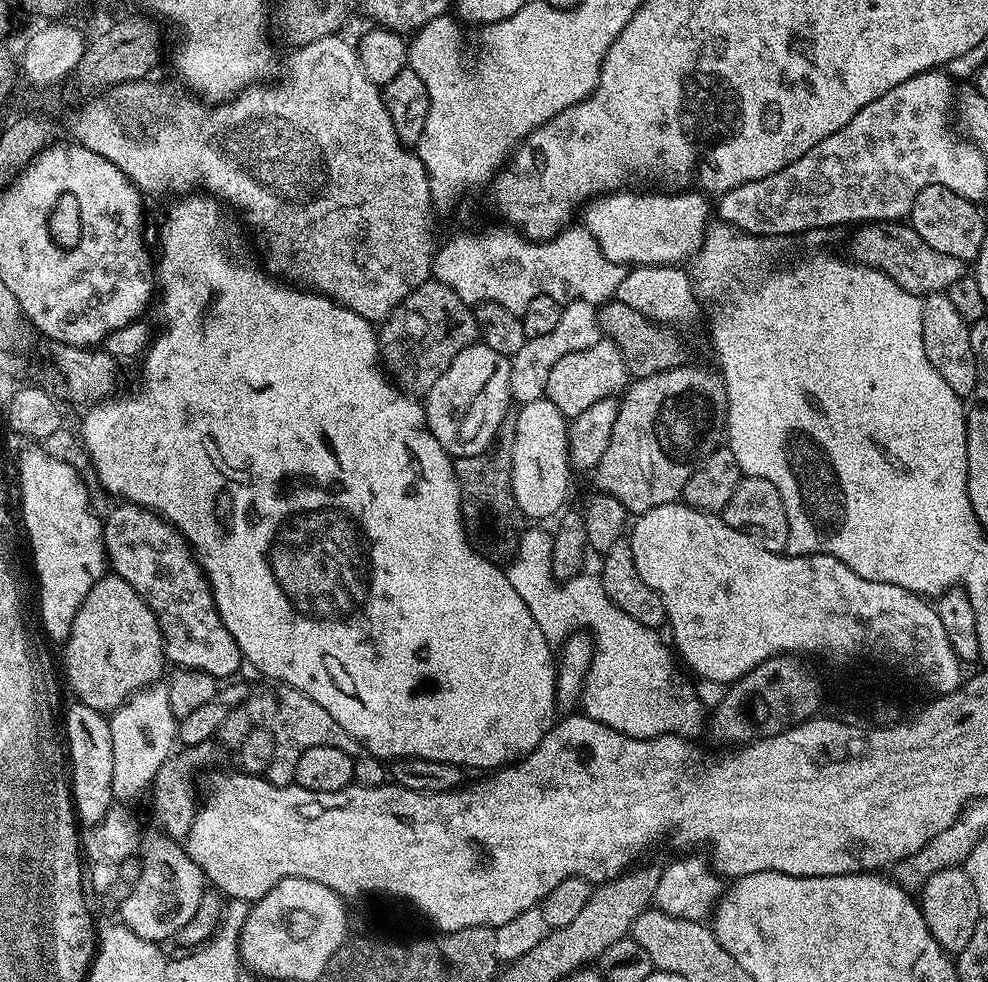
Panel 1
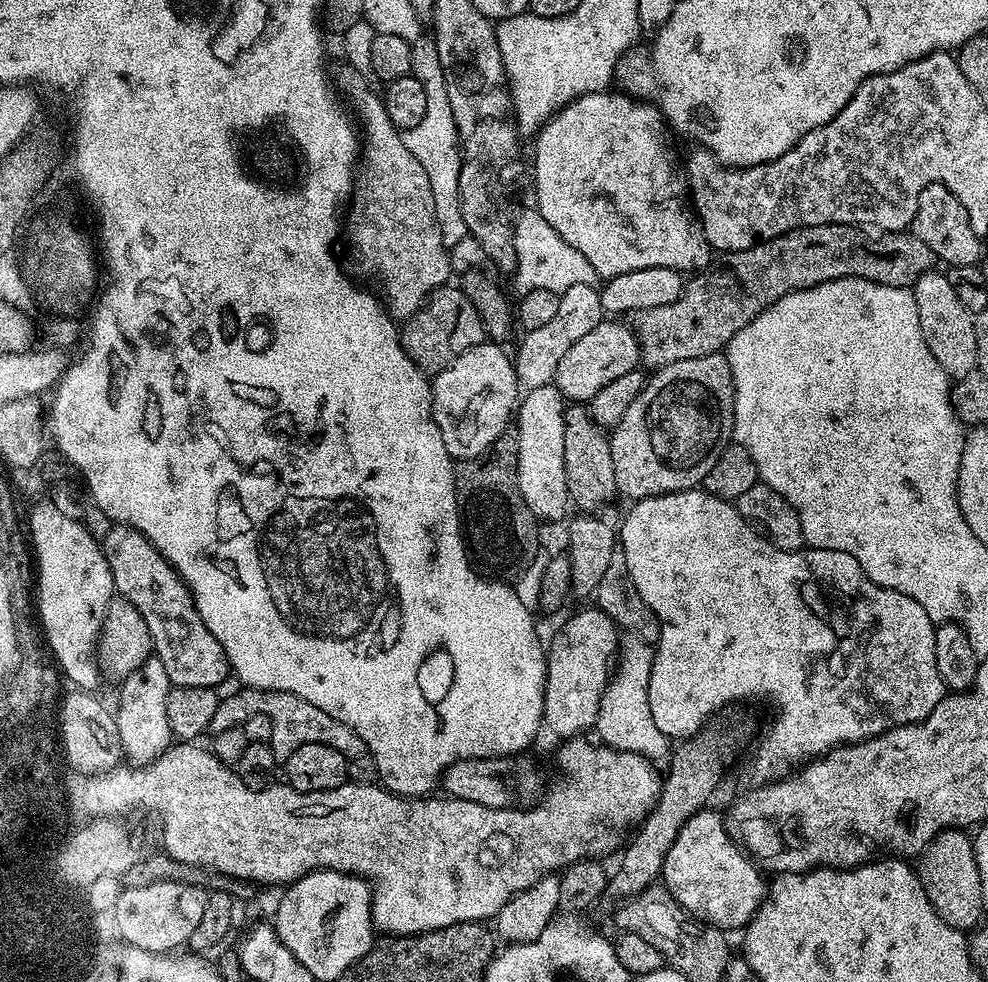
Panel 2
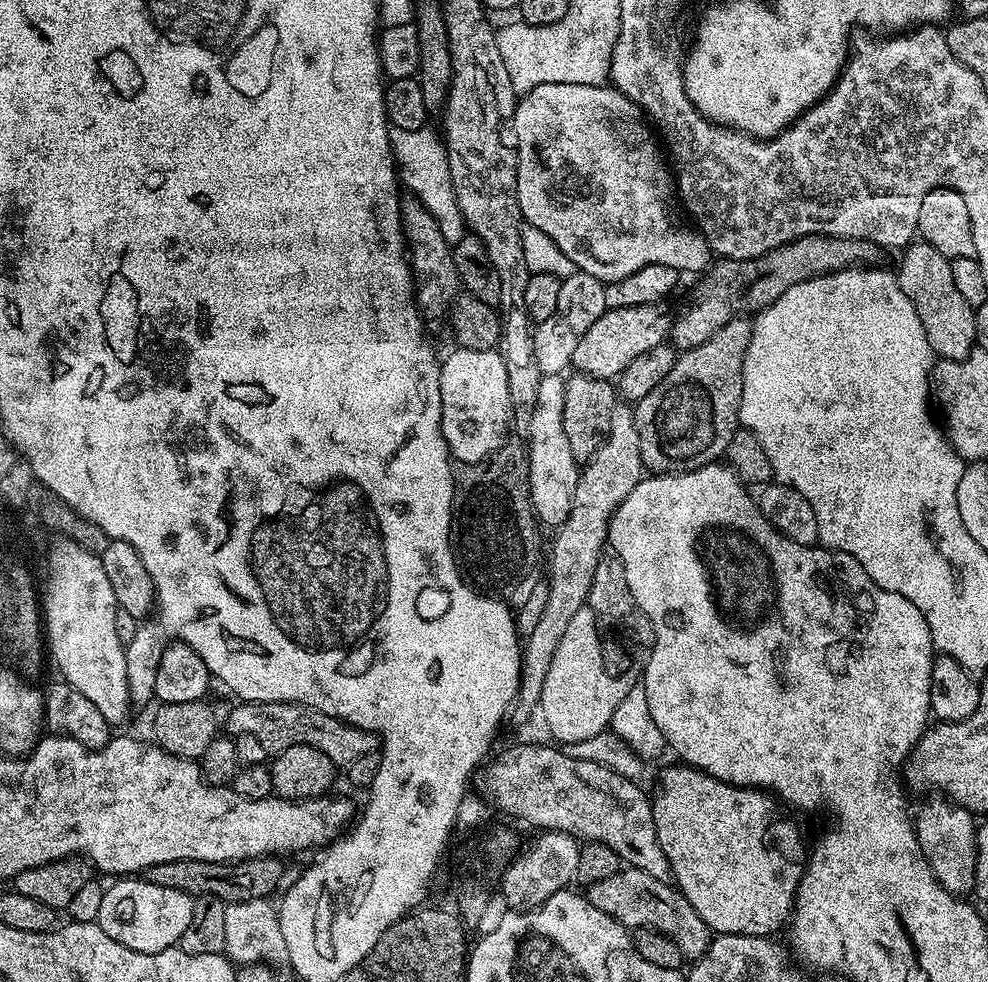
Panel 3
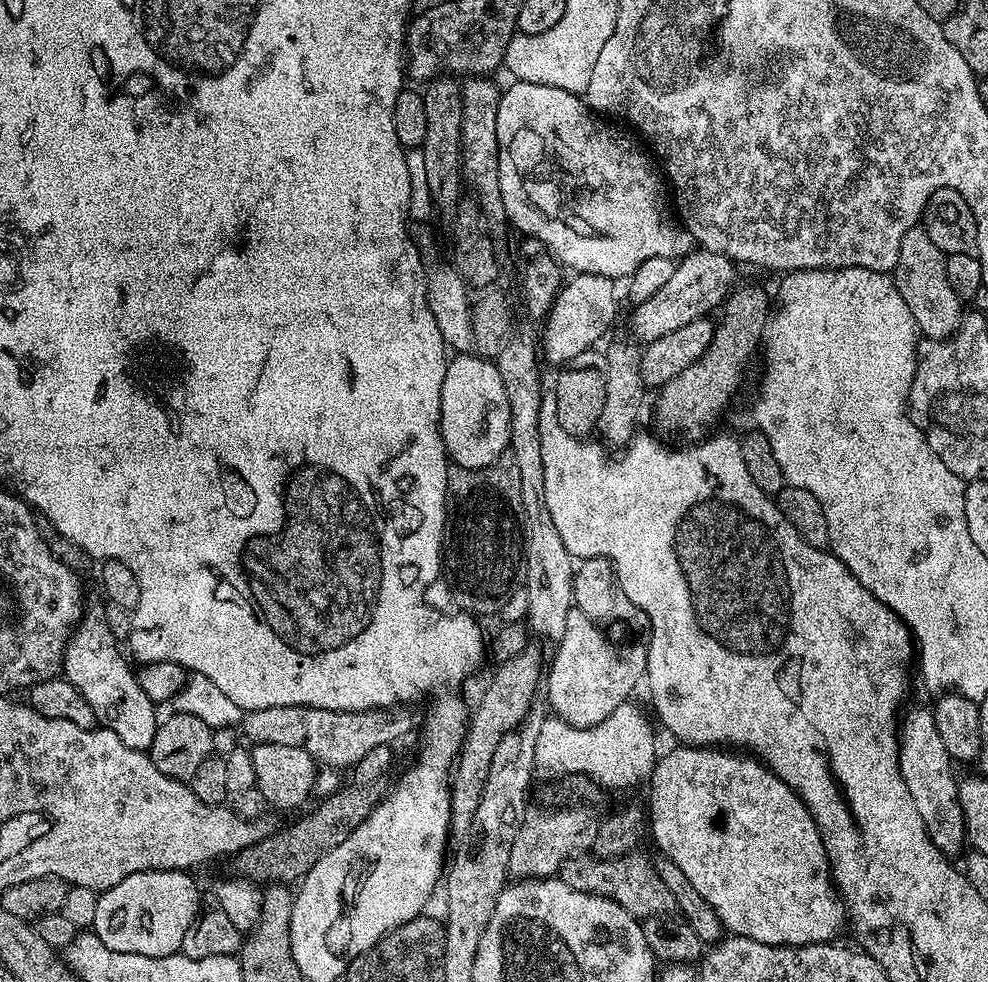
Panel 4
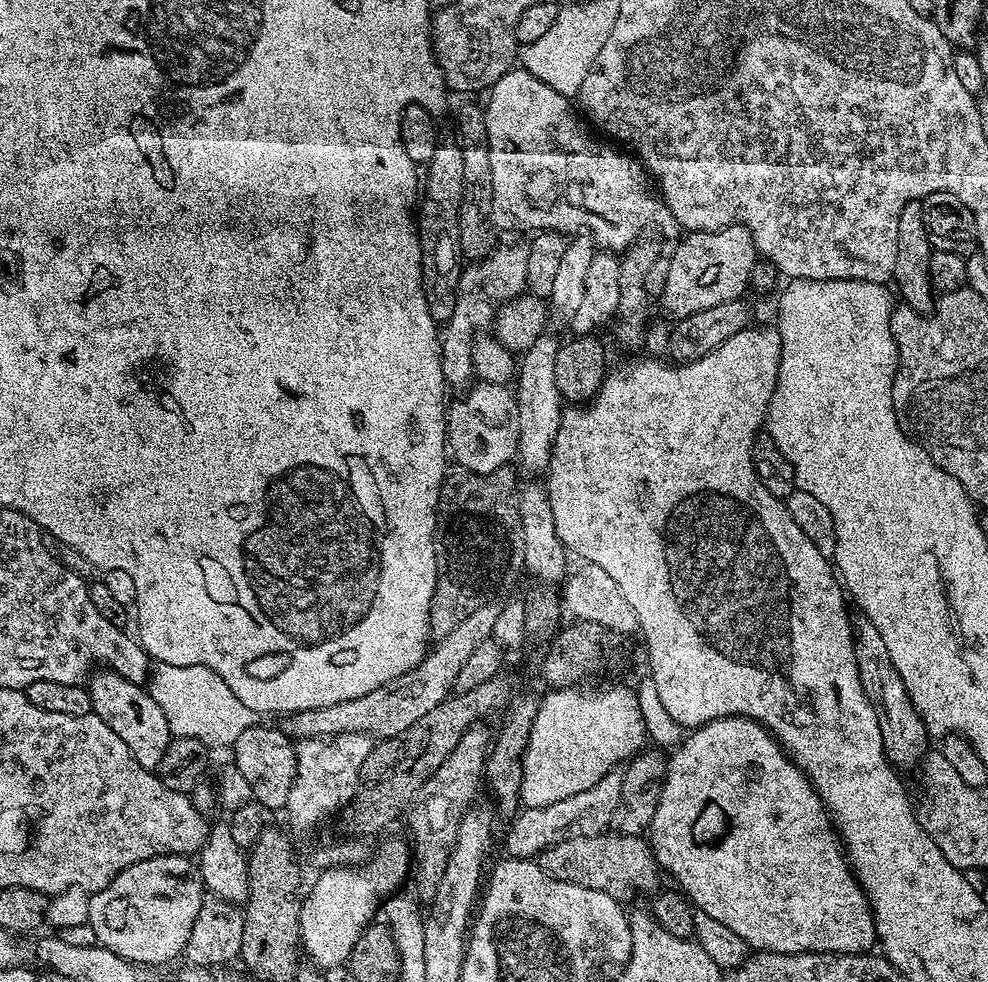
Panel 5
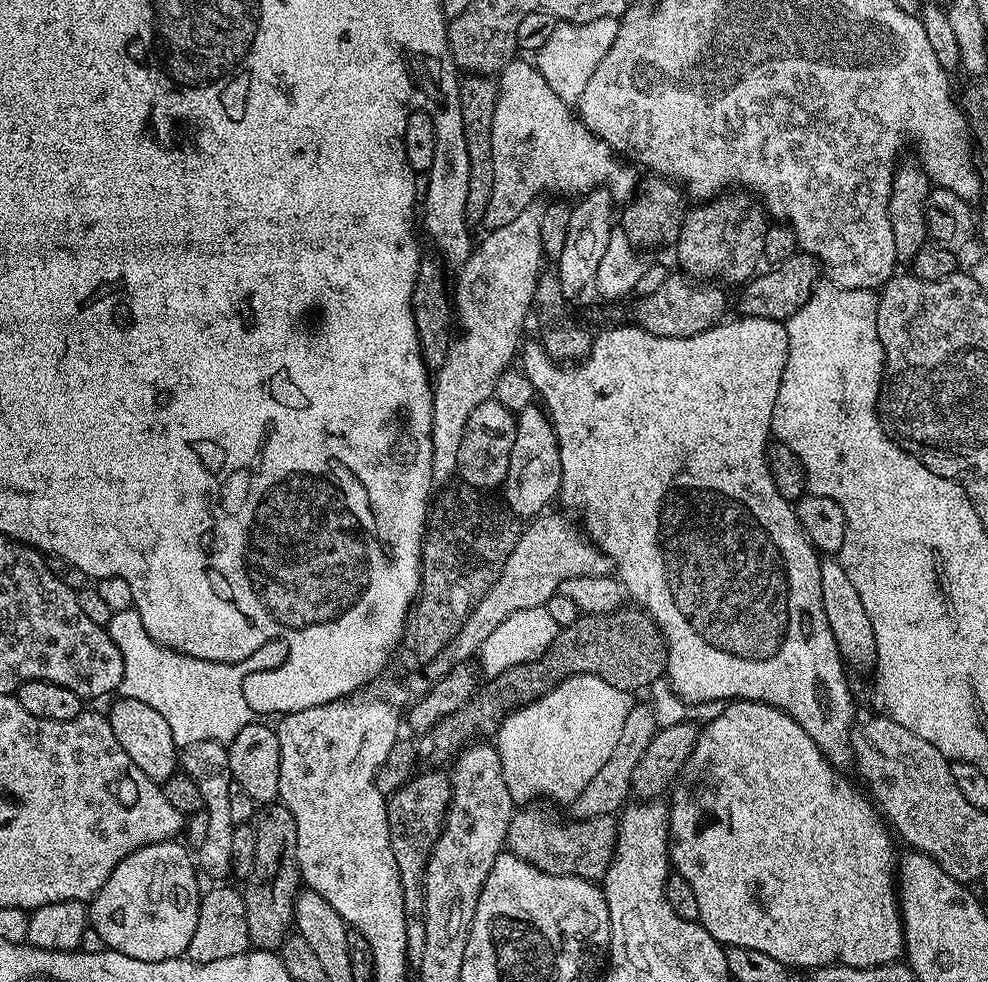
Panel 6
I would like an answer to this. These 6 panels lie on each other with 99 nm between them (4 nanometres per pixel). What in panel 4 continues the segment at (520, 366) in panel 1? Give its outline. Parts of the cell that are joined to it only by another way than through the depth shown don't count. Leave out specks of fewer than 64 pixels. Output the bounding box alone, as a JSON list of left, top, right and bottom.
[542,272,616,366]

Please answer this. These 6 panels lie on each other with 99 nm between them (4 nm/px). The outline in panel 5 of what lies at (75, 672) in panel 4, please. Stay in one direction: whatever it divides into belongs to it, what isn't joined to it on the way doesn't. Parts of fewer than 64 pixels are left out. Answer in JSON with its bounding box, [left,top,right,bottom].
[86,670,173,770]

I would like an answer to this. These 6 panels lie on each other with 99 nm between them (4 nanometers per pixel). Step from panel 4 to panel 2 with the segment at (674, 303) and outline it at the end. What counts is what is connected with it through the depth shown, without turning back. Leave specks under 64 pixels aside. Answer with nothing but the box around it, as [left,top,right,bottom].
[555,318,640,402]

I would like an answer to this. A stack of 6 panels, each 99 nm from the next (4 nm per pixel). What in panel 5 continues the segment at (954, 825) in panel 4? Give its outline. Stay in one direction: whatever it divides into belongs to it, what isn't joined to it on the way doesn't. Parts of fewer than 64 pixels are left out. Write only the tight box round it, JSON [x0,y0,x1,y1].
[854,618,930,766]

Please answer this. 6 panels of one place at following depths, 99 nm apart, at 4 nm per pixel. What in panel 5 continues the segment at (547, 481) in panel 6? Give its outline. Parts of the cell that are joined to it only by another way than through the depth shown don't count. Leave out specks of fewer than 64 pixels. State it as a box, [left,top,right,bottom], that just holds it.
[514,330,562,473]

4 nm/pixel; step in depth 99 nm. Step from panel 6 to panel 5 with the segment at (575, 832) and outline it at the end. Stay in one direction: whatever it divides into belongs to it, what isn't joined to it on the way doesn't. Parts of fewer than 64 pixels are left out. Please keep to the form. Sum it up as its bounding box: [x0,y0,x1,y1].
[538,831,658,902]

